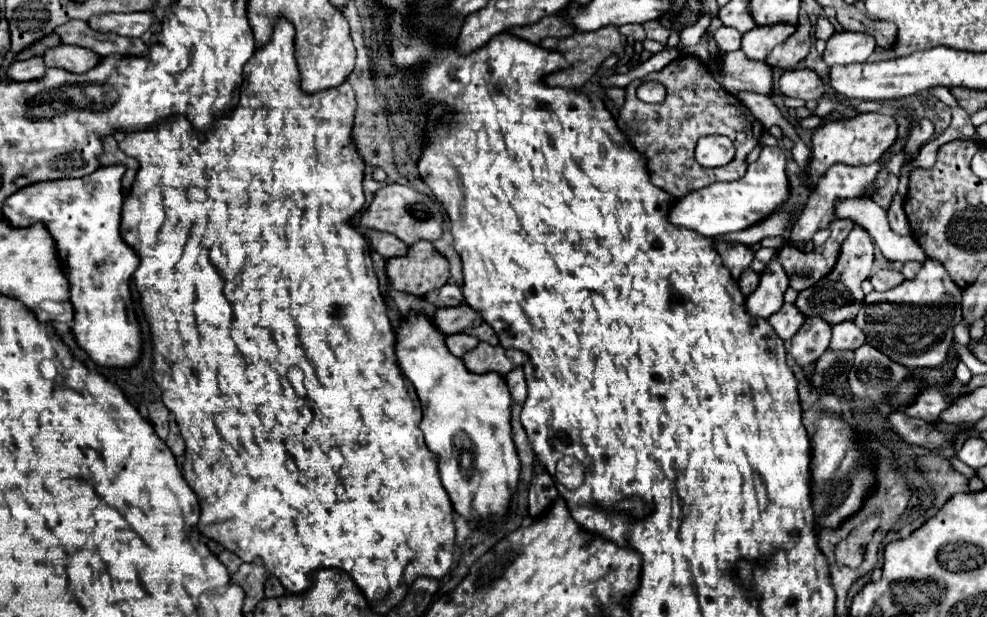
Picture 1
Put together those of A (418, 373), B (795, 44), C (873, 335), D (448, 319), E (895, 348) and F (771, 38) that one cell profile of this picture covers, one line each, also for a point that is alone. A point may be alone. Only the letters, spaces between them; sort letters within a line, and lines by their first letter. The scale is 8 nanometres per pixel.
A
B
C E
D
F

